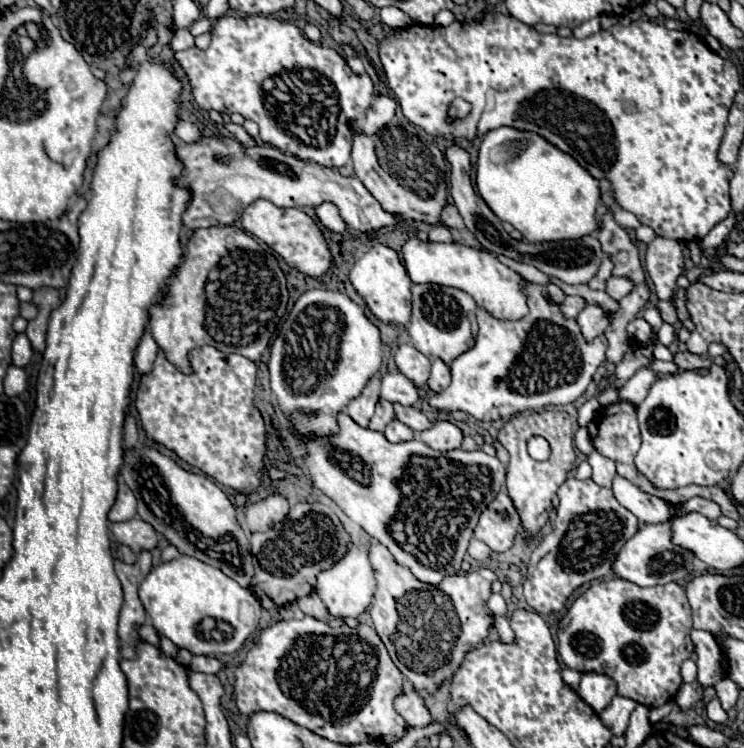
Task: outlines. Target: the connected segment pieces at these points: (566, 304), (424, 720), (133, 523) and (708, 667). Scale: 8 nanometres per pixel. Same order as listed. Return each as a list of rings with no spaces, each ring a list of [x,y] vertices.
[[[567,296],[561,304],[561,312],[569,320],[575,320],[583,308],[585,308],[585,300],[581,296]]]
[[[415,692],[413,694],[401,694],[401,696],[397,696],[395,708],[407,720],[409,726],[423,728],[423,726],[427,726],[431,722],[427,706],[423,704],[423,700],[419,698],[419,694],[415,694]]]
[[[133,518],[125,524],[113,524],[113,536],[119,544],[129,546],[135,554],[143,550],[153,550],[157,546],[157,532],[153,532],[151,524],[145,524],[141,518]]]
[[[693,630],[691,640],[695,644],[697,660],[697,680],[701,686],[713,686],[723,680],[723,654],[717,648],[715,638],[705,630]]]

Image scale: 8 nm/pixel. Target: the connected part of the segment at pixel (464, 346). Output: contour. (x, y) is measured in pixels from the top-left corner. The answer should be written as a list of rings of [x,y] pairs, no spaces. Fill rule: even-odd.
[[[415,284],[409,338],[413,346],[425,356],[435,356],[441,358],[445,364],[451,364],[457,356],[461,356],[475,344],[477,338],[475,310],[477,304],[467,292],[439,284]]]

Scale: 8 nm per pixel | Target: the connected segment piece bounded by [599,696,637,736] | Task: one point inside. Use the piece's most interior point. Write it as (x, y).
(616, 717)

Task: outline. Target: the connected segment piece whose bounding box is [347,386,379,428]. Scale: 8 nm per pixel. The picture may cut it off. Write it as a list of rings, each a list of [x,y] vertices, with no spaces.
[[[367,386],[357,400],[351,400],[351,402],[349,402],[347,414],[349,414],[359,426],[367,428],[367,424],[369,424],[373,412],[375,412],[375,404],[377,404],[377,402],[379,402],[379,394],[377,394],[371,386]]]

